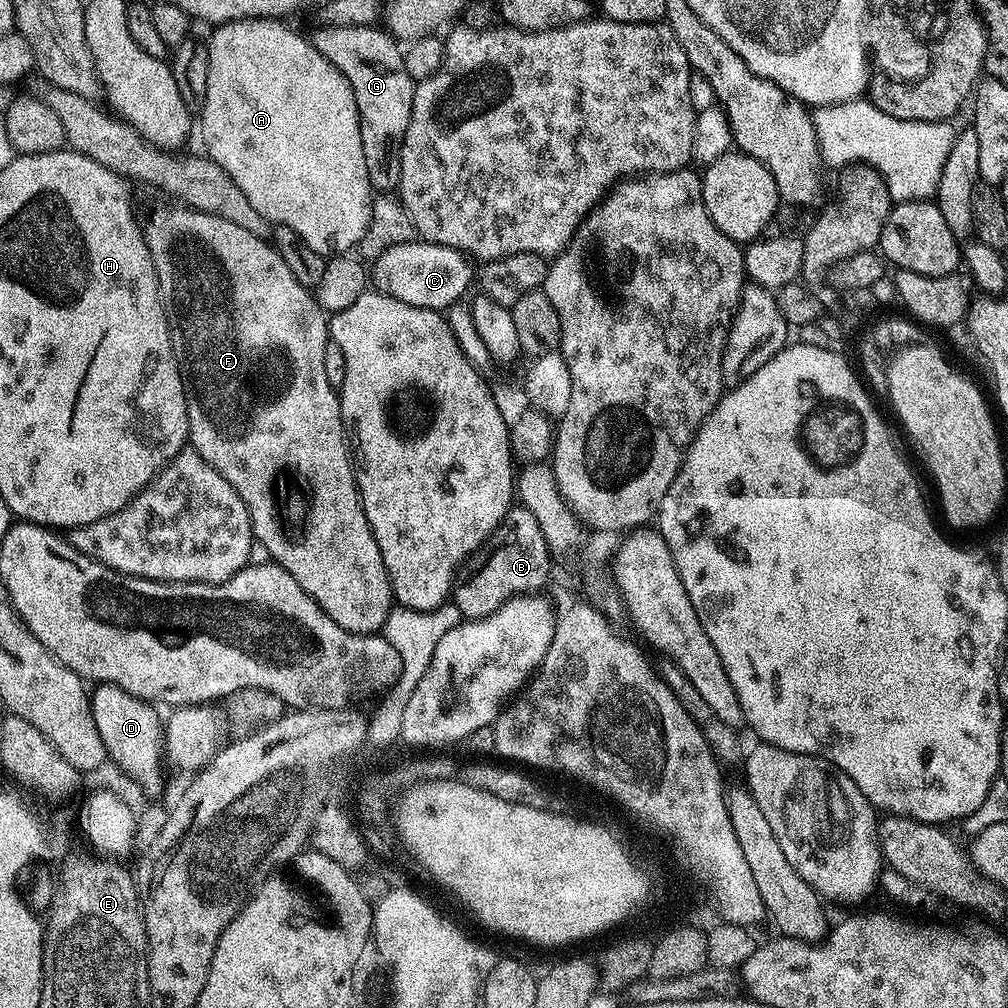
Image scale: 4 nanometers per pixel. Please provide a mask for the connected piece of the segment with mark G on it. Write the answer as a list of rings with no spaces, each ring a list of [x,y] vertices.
[[[376,26],[321,27],[319,31],[317,36],[311,37],[312,45],[342,73],[346,82],[350,82],[350,90],[354,90],[354,102],[362,134],[362,154],[366,158],[366,174],[370,178],[373,193],[395,193],[400,186],[400,147],[404,141],[406,126],[410,126],[410,114],[416,93],[416,84],[410,74],[406,74],[401,45],[389,36],[387,31]]]

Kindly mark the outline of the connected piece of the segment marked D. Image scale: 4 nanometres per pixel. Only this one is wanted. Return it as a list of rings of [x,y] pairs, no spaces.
[[[97,683],[91,689],[90,699],[94,726],[98,726],[98,734],[102,734],[107,759],[111,763],[113,760],[122,771],[128,772],[129,778],[146,795],[158,795],[164,788],[166,760],[165,725],[162,723],[162,716],[155,712],[157,709],[149,701],[139,700],[117,684]]]

